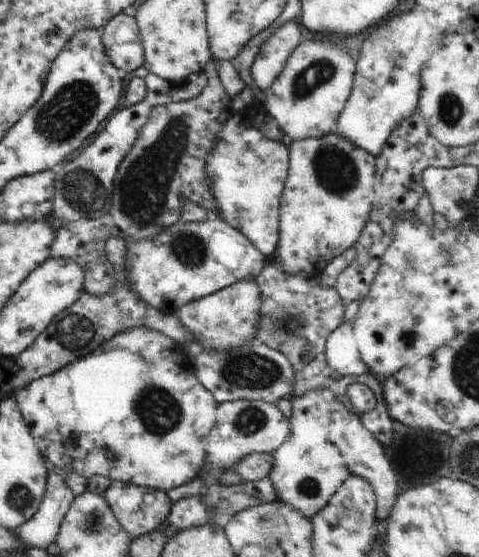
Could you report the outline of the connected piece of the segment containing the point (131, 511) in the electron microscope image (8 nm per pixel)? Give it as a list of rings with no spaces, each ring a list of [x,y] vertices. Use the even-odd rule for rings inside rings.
[[[112,481],[103,497],[122,529],[132,538],[152,533],[163,525],[172,505],[171,499],[163,491],[122,481]],[[146,493],[154,497],[150,504],[144,501]]]

